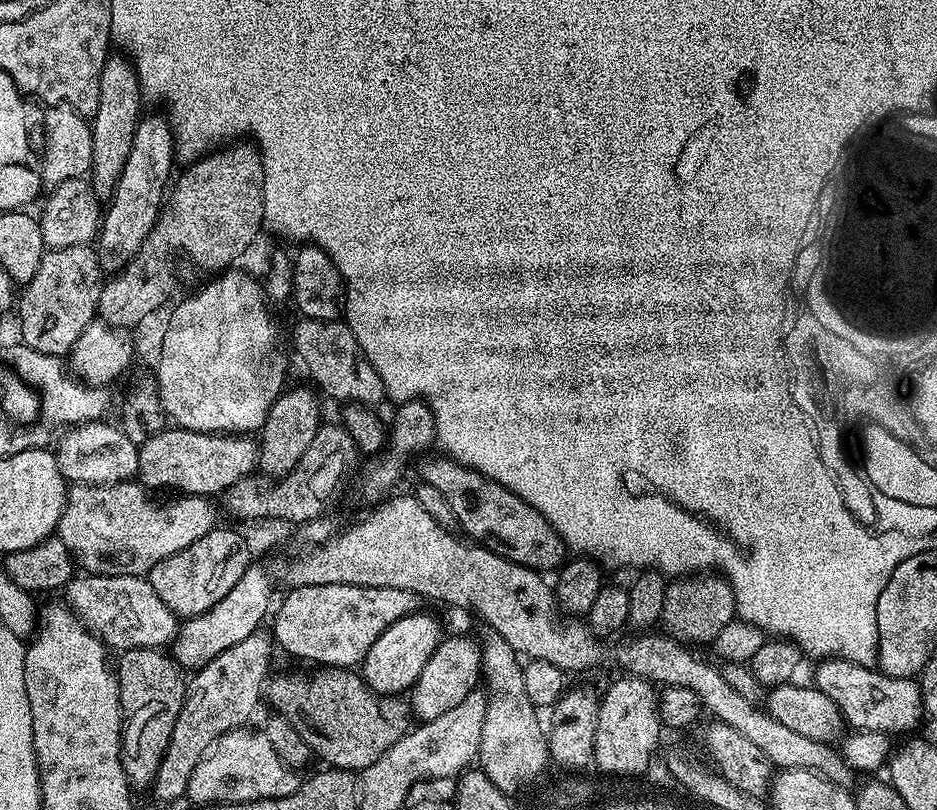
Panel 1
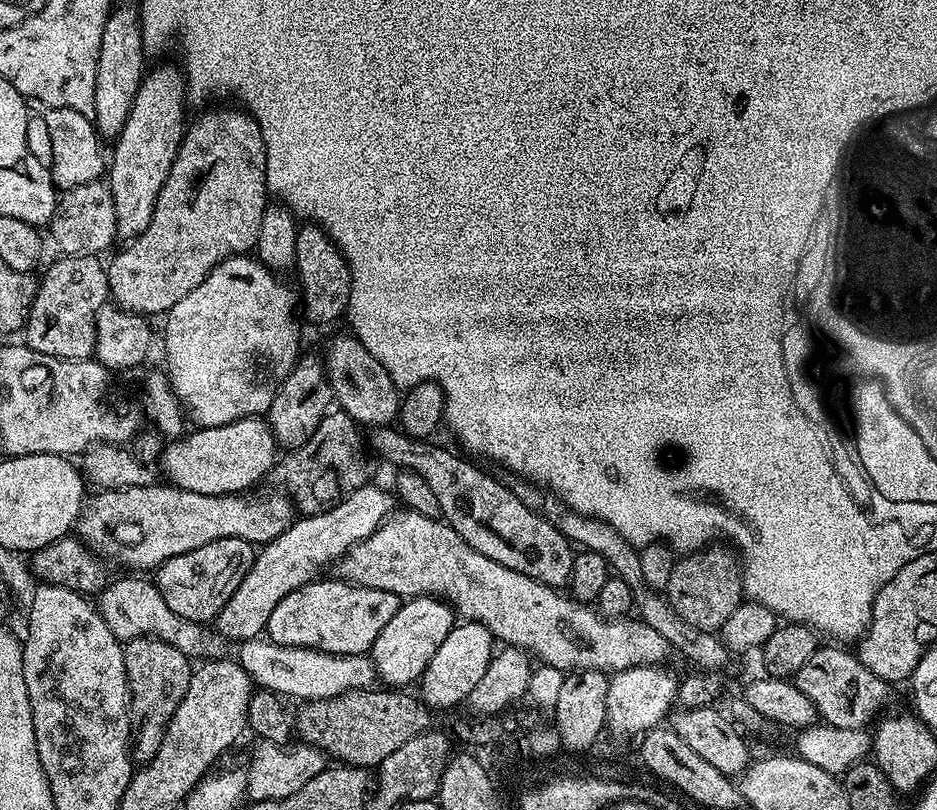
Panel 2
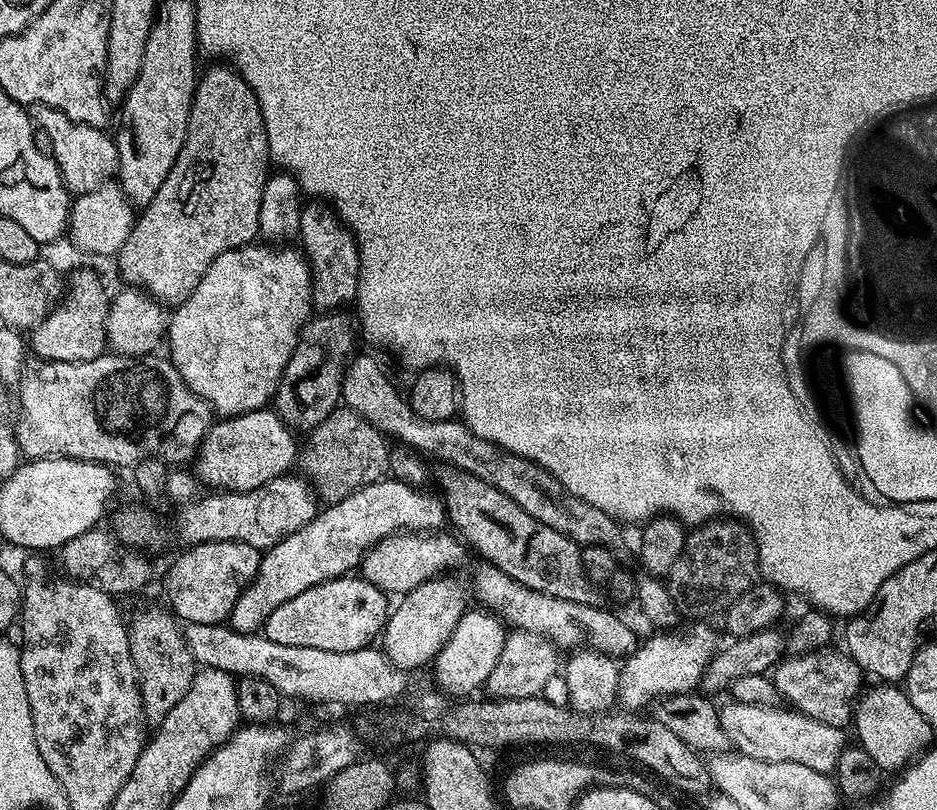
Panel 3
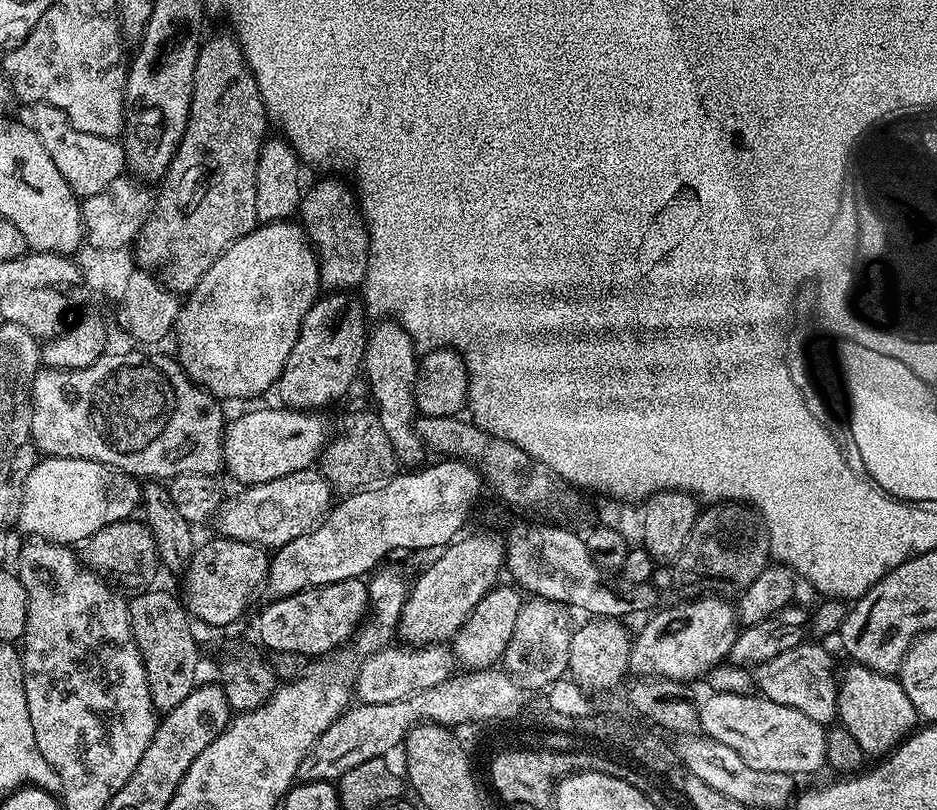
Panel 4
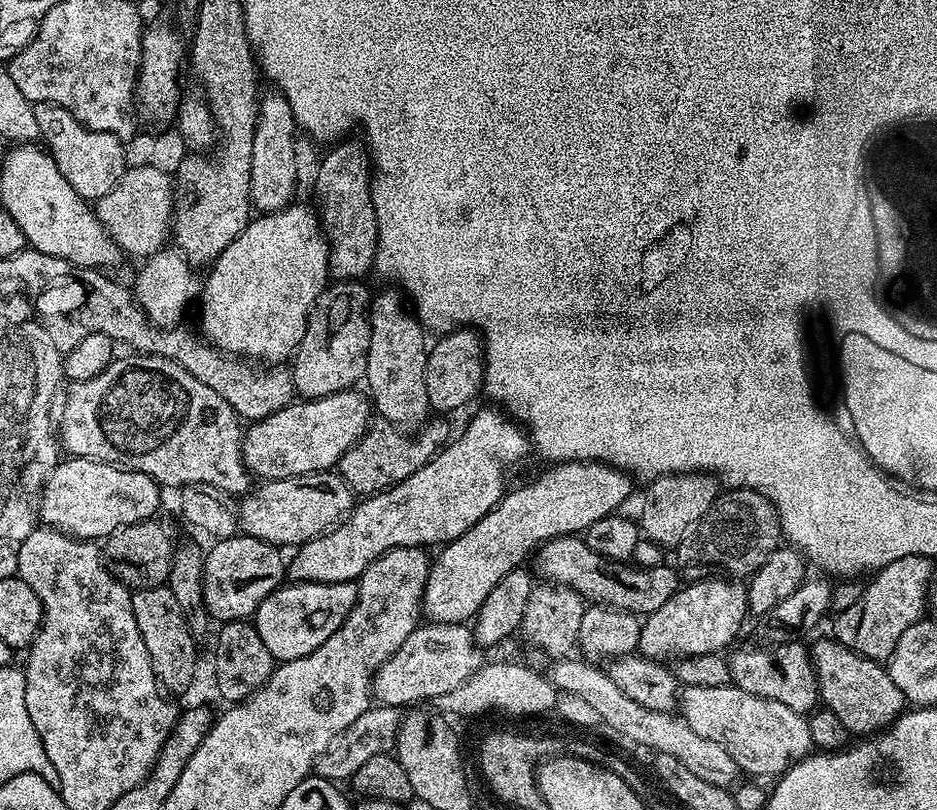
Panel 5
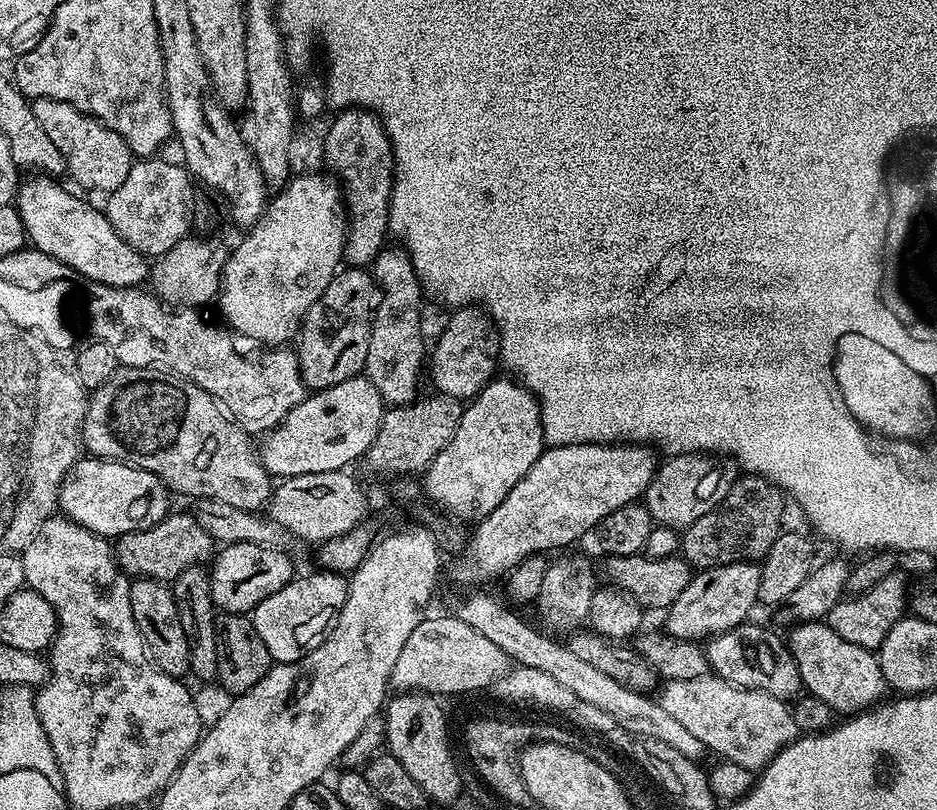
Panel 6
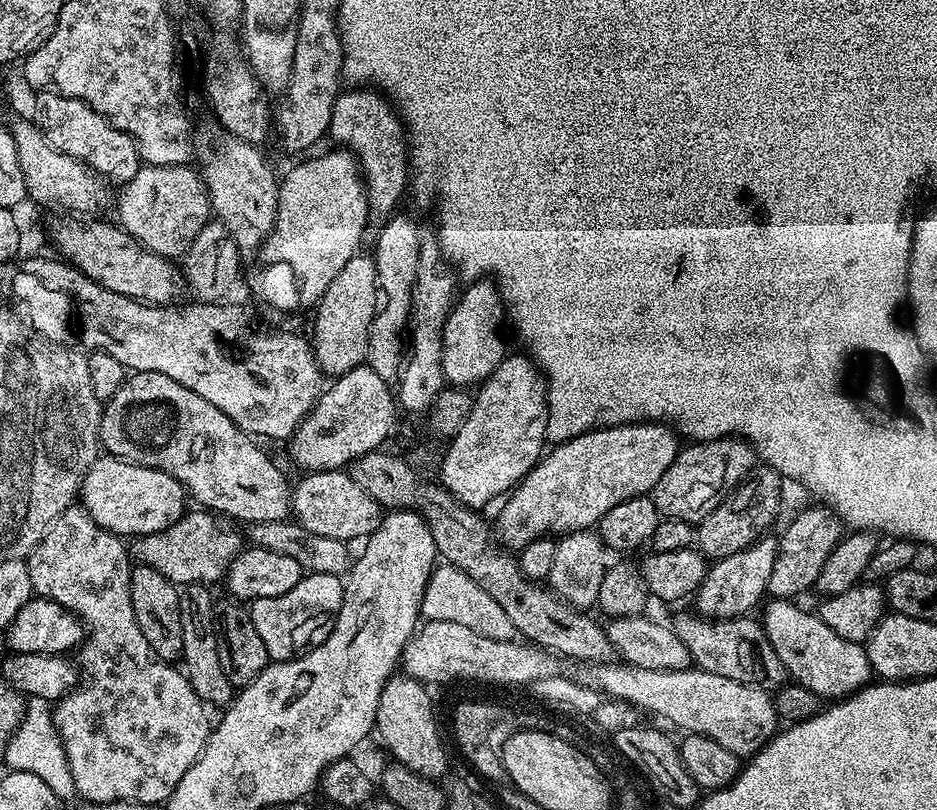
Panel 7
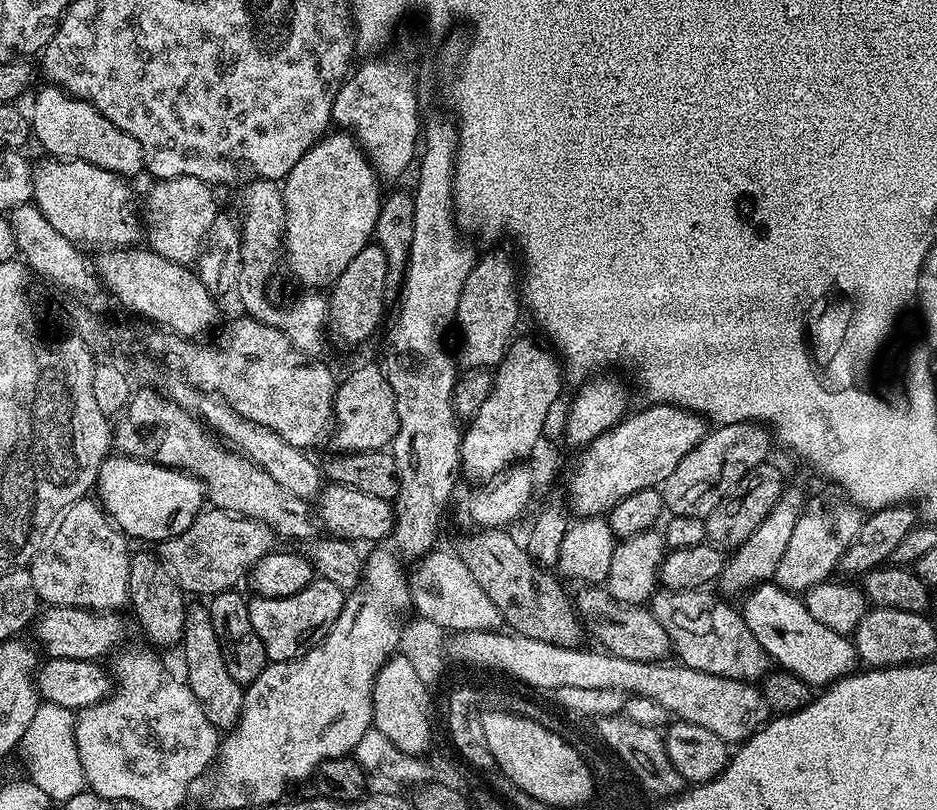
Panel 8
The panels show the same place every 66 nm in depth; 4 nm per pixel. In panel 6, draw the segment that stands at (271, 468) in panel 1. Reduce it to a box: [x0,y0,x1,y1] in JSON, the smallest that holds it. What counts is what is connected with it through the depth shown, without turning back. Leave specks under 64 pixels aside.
[298,266,377,389]

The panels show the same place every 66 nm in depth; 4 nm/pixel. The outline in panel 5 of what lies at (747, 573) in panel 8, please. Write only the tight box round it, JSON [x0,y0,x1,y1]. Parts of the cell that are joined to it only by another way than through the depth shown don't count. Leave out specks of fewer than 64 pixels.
[637,577,748,662]

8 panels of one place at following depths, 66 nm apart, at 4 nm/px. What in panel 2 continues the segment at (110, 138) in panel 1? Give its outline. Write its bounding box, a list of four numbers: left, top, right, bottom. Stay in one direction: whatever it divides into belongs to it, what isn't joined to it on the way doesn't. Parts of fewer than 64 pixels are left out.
[94,3,146,138]

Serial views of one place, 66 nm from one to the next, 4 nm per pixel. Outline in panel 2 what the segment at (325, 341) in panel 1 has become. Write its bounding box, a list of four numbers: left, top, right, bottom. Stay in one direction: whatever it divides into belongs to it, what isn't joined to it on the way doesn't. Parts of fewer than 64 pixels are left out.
[324,334,402,427]

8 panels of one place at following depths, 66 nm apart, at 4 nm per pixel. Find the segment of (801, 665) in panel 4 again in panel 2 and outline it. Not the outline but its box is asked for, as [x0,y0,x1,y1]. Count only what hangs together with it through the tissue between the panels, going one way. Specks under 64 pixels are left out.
[792,645,893,729]

